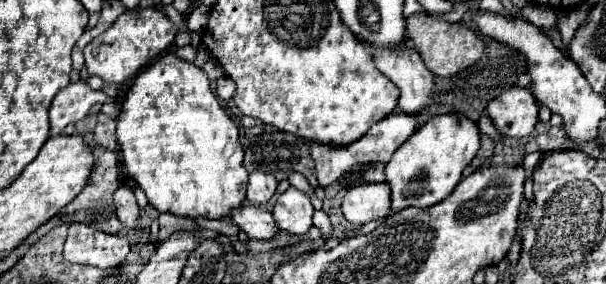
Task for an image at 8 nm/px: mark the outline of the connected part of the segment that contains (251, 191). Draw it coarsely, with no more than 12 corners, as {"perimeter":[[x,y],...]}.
{"perimeter":[[264,172],[248,176],[246,198],[266,204],[276,192],[276,180]]}

